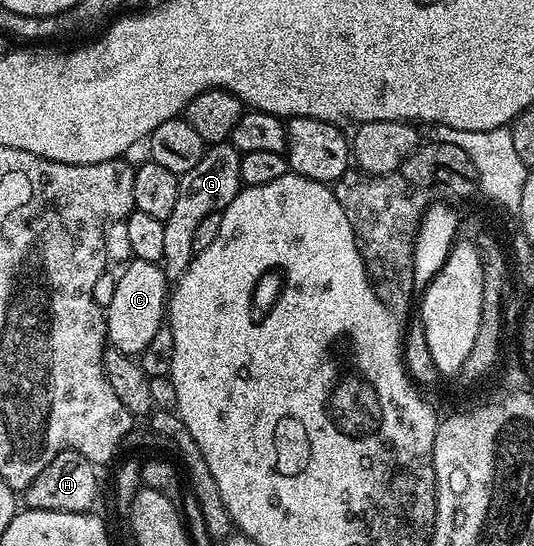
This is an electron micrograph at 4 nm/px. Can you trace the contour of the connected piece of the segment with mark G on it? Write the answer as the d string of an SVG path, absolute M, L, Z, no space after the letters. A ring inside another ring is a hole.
M231 141L217 142L204 151L202 160L190 168L190 172L179 175L178 201L164 222L166 236L162 239L162 263L168 280L178 280L188 271L194 257L194 231L206 216L218 214L228 207L242 189L240 180L241 153Z

